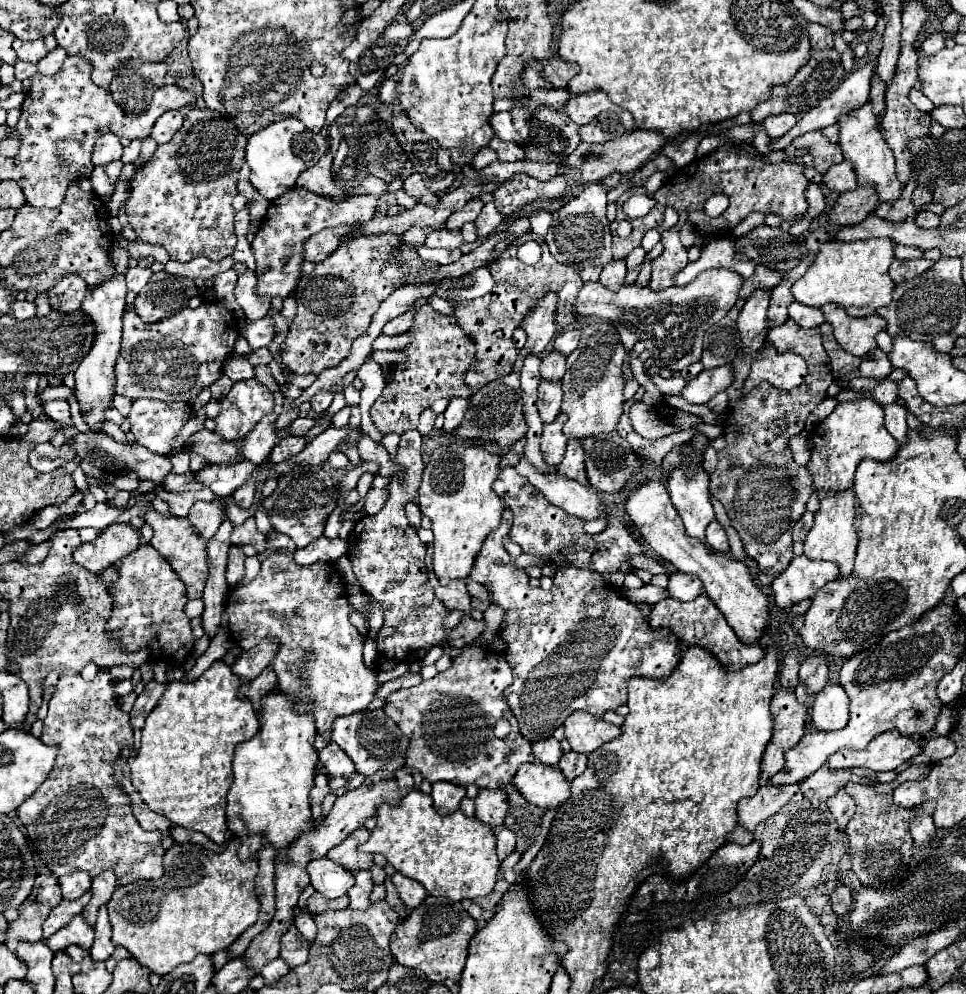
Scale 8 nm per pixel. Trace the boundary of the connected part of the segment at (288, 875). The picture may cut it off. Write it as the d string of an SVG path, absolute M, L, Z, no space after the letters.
M399 769L399 771L393 771L393 773L377 771L371 777L367 777L361 787L357 787L353 791L347 791L345 795L337 797L337 801L335 801L333 809L329 811L329 815L321 817L321 821L315 823L313 829L301 833L301 837L297 837L297 841L291 847L285 847L285 849L277 851L277 857L275 857L275 901L277 901L275 915L273 915L271 923L267 925L267 929L251 941L251 945L245 953L245 959L255 969L255 973L259 973L259 969L265 963L279 957L279 939L287 931L289 923L293 921L293 909L297 907L297 899L299 899L301 891L309 885L309 875L305 871L305 865L313 859L325 857L329 849L339 845L351 831L361 827L367 817L373 817L381 803L399 805L399 799L403 795L407 795L411 789L413 789L413 777L407 769Z

